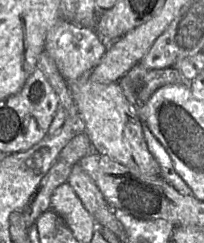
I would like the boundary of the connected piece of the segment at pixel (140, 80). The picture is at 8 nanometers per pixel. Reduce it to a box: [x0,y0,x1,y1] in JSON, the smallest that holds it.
[118,63,188,124]

